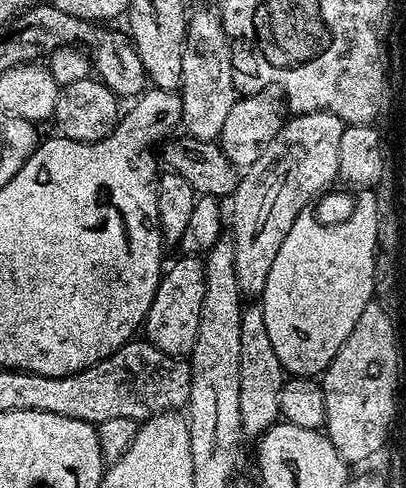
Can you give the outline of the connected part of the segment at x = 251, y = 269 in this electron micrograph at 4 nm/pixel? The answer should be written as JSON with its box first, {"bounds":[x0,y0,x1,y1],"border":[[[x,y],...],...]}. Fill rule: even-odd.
{"bounds":[229,111,344,296],"border":[[[328,111],[288,118],[277,137],[265,145],[265,153],[242,172],[235,194],[229,199],[229,238],[235,247],[240,296],[262,296],[269,281],[269,269],[273,269],[273,260],[281,250],[281,241],[289,237],[293,221],[332,186],[331,182],[339,179],[338,157],[344,128],[343,120]]]}

